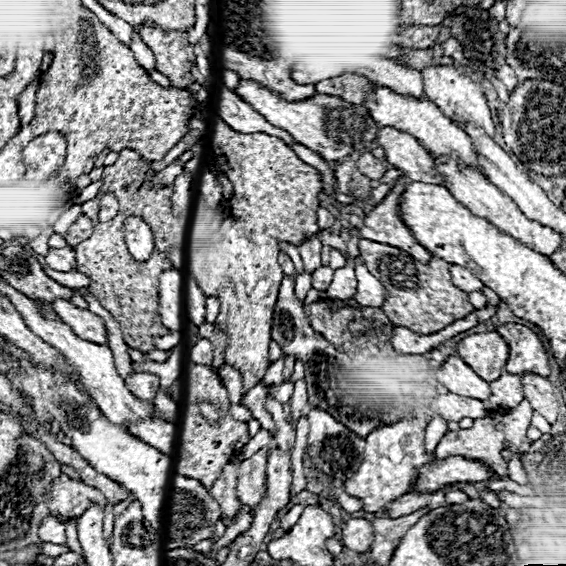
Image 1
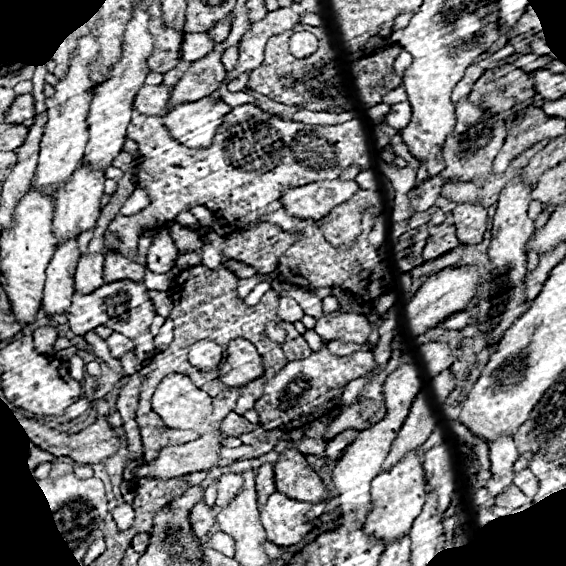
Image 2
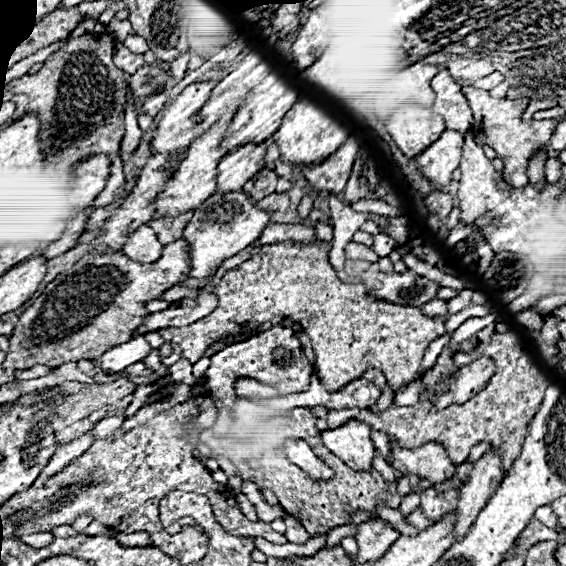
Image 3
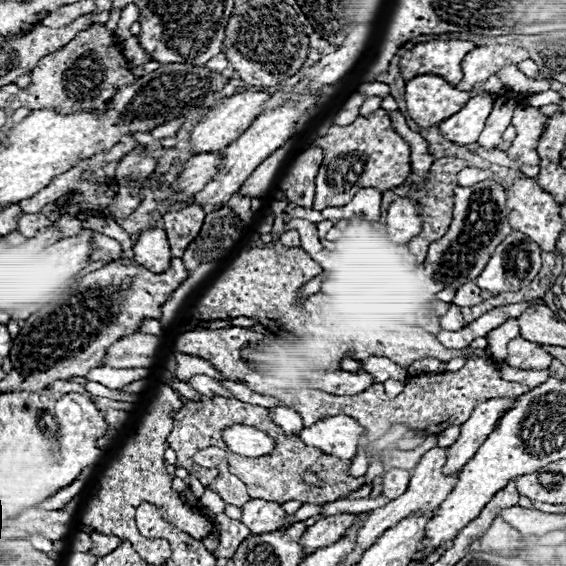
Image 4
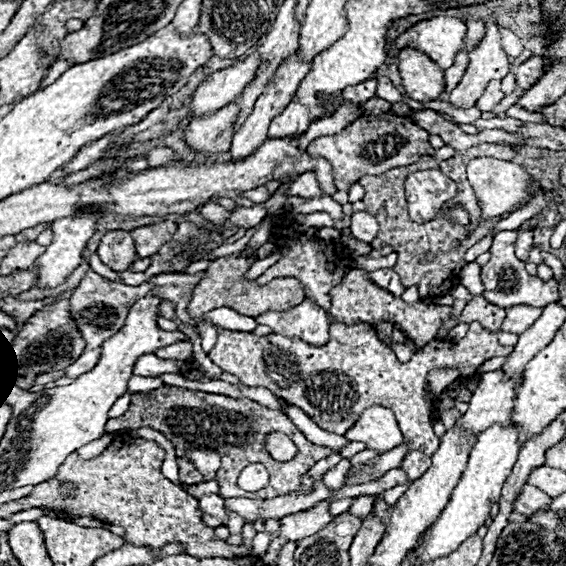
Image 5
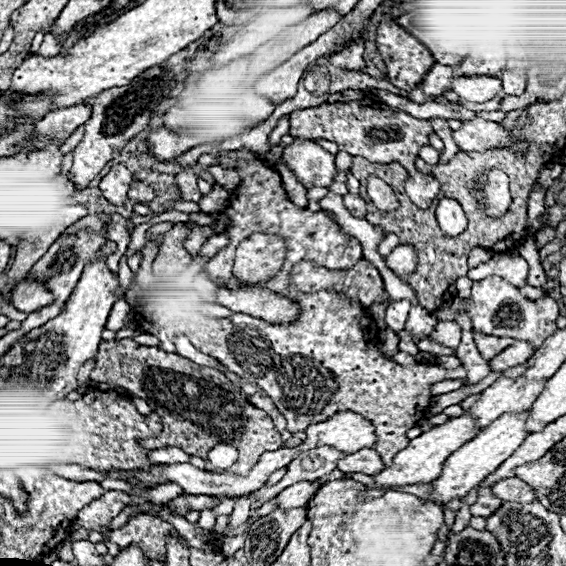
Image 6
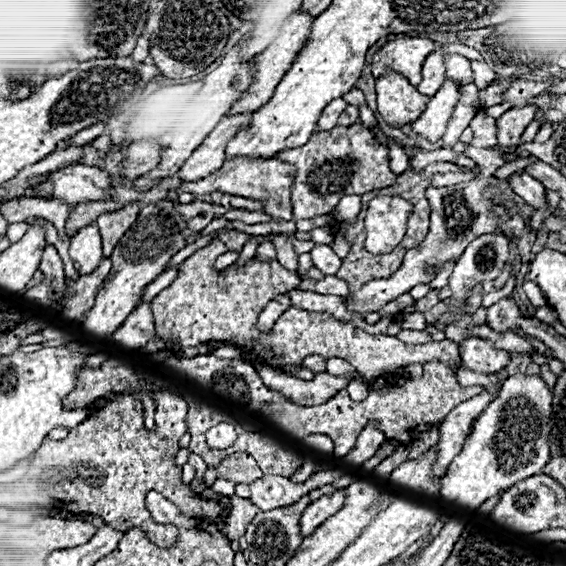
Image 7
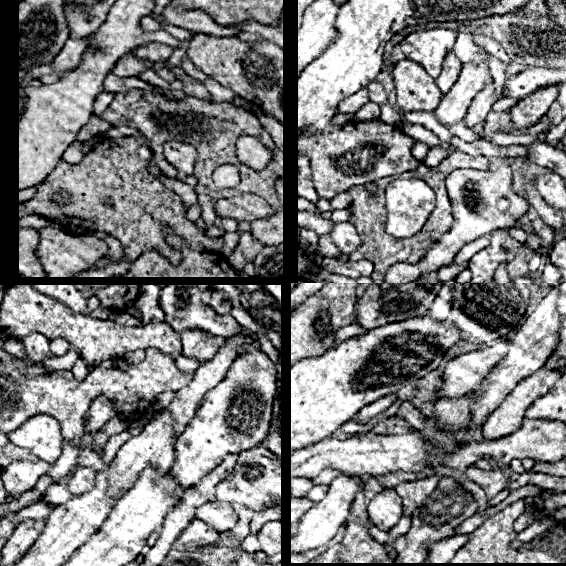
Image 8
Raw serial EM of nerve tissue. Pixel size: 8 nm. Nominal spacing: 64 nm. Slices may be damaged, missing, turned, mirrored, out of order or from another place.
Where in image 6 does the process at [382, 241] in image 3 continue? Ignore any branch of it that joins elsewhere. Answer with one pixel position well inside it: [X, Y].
[357, 204]

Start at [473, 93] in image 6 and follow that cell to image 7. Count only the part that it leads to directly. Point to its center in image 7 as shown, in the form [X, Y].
[464, 112]

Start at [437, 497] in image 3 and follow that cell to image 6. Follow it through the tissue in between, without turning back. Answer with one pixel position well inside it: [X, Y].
[364, 461]

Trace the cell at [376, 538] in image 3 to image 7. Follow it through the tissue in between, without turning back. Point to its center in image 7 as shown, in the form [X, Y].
[319, 512]

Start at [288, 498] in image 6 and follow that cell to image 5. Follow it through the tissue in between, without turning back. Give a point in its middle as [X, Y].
[364, 504]

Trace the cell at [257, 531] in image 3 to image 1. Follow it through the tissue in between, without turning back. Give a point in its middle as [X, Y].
[40, 246]

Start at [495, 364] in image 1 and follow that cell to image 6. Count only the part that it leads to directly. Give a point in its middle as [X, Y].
[405, 55]

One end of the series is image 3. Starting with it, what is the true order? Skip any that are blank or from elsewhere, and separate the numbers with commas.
3, 1, 4, 7, 8, 5, 2, 6

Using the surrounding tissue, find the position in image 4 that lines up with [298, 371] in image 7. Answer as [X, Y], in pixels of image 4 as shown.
[333, 357]

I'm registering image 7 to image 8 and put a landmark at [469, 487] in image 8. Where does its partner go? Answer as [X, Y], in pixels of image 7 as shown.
[171, 223]

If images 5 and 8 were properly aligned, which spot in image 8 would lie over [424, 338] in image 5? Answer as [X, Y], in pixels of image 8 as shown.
[101, 355]

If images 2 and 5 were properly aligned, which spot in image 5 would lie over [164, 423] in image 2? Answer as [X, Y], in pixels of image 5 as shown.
[519, 171]

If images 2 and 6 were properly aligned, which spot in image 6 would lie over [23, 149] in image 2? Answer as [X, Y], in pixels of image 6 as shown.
[510, 475]

